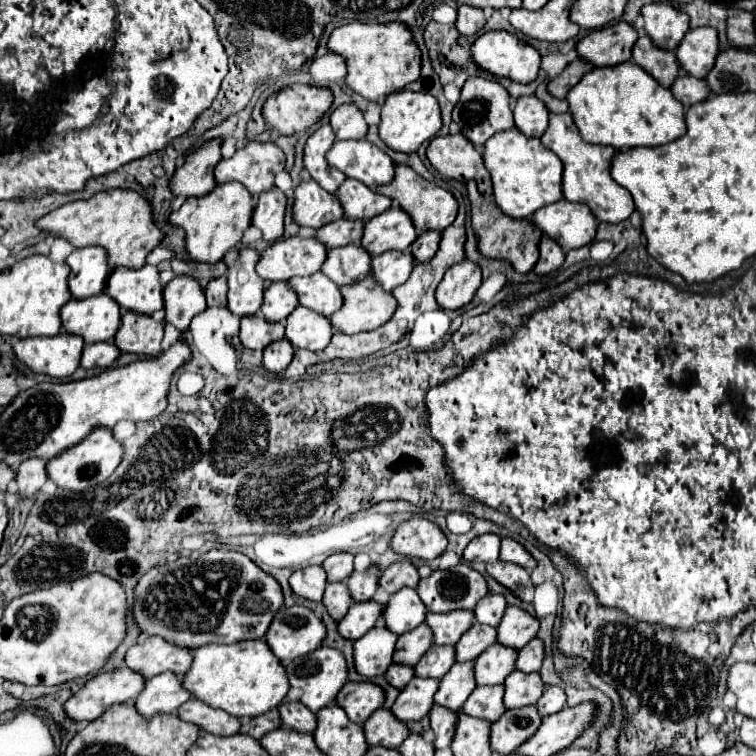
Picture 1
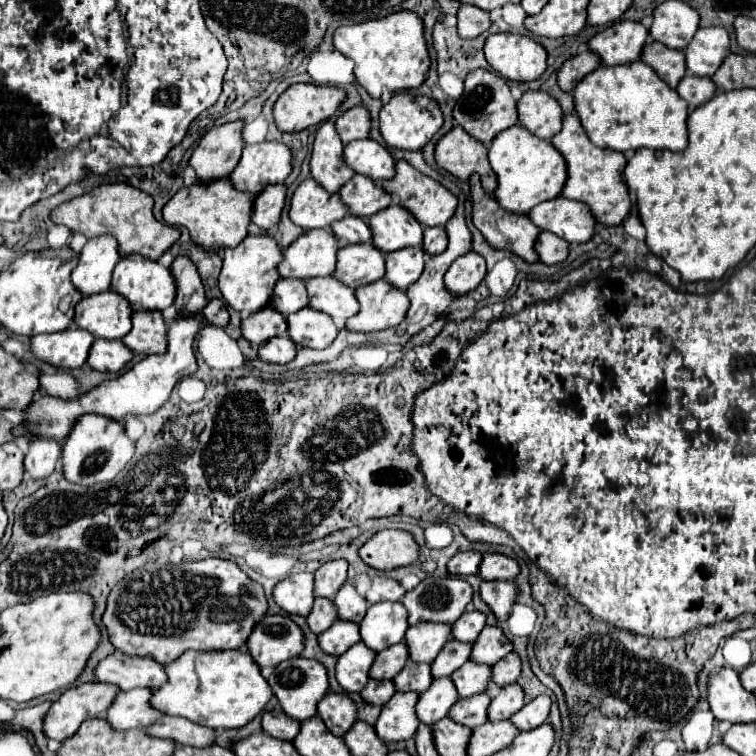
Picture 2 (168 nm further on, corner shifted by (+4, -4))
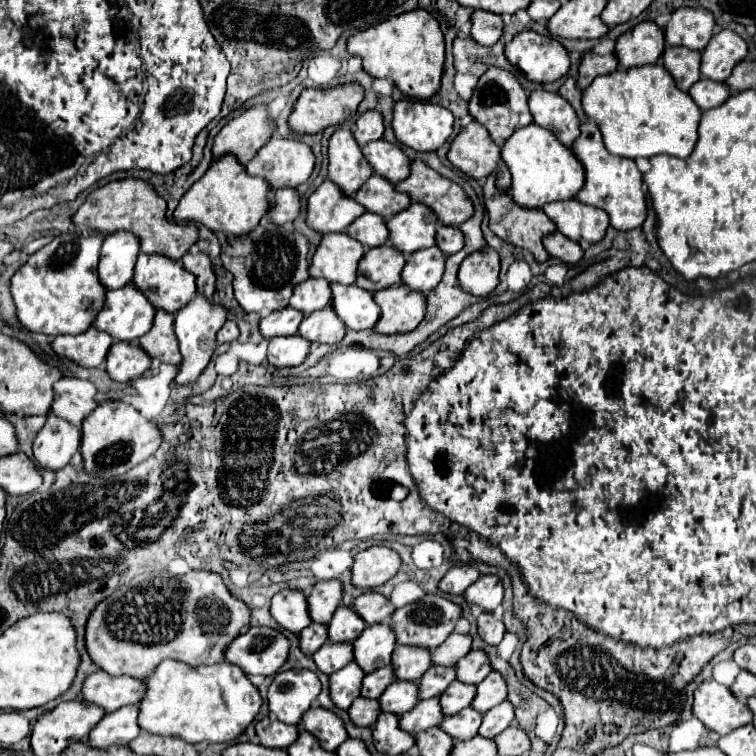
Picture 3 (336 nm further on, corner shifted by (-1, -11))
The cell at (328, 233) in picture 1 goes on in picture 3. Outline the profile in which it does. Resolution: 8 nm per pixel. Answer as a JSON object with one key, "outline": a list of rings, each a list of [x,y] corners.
{"outline":[[[364,212],[360,218],[356,218],[350,228],[348,234],[356,240],[360,240],[366,248],[372,246],[382,246],[388,242],[388,226],[386,226],[386,218],[374,212]]]}

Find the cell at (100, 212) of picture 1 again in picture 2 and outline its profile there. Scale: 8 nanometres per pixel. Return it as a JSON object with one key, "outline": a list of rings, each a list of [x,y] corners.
{"outline":[[[105,183],[91,193],[77,197],[67,205],[61,205],[51,213],[51,221],[69,227],[73,233],[81,233],[87,239],[101,237],[103,233],[113,235],[119,243],[121,257],[141,255],[145,259],[157,261],[179,239],[177,227],[159,223],[153,217],[153,199],[147,193],[125,183]]]}

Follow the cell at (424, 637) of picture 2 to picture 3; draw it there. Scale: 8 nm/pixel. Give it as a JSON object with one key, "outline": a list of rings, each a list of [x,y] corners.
{"outline":[[[396,646],[396,650],[392,652],[392,670],[394,670],[394,678],[396,680],[412,680],[418,682],[420,676],[426,672],[428,666],[432,666],[430,662],[430,654],[424,648],[400,648]]]}

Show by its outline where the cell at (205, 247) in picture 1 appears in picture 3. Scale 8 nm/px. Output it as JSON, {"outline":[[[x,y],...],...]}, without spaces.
{"outline":[[[224,154],[214,160],[206,174],[192,184],[180,198],[174,218],[180,222],[196,222],[212,232],[226,232],[234,236],[248,234],[270,208],[270,186],[260,176],[250,176],[234,154]]]}

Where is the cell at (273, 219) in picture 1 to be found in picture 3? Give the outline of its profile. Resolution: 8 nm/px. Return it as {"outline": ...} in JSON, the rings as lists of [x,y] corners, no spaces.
{"outline":[[[280,188],[274,192],[274,202],[270,208],[272,222],[276,224],[286,224],[294,222],[300,214],[300,196],[292,188]]]}

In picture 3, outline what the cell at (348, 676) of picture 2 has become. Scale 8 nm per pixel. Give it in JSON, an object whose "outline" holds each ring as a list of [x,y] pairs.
{"outline":[[[348,664],[342,670],[330,674],[330,698],[336,708],[348,710],[350,704],[360,696],[360,680],[364,672],[356,668],[356,664]]]}

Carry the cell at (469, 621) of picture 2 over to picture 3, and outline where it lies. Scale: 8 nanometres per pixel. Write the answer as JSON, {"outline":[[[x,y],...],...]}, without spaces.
{"outline":[[[468,634],[448,636],[448,640],[444,640],[444,644],[440,644],[440,648],[432,650],[432,664],[454,666],[462,656],[466,656],[470,652],[470,644],[472,644],[472,638]]]}

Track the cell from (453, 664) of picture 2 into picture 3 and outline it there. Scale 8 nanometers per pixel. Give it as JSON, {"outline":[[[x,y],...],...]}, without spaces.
{"outline":[[[430,666],[426,674],[420,678],[418,684],[418,700],[428,700],[434,696],[440,696],[444,688],[454,680],[454,668],[440,668],[440,666]]]}

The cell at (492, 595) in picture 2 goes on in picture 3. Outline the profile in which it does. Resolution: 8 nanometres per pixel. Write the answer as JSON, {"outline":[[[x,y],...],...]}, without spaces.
{"outline":[[[480,614],[478,616],[478,636],[488,644],[488,646],[498,646],[506,628],[502,620],[496,620],[492,614]]]}

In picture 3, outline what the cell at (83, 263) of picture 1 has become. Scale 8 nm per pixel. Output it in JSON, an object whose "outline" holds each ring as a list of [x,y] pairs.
{"outline":[[[118,230],[106,236],[100,252],[98,276],[108,290],[122,288],[128,282],[132,282],[138,254],[140,238],[136,234]]]}

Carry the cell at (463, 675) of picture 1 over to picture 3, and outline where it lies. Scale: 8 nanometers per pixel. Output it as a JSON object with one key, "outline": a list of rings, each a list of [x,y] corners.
{"outline":[[[438,698],[422,700],[412,710],[408,710],[404,716],[400,716],[400,730],[414,736],[416,732],[422,732],[426,728],[440,726],[442,720],[444,720],[444,714],[440,712]]]}

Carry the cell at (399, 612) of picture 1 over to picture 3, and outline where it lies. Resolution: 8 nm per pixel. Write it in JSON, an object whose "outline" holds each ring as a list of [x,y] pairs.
{"outline":[[[374,624],[368,626],[360,638],[352,642],[352,648],[354,662],[364,670],[364,674],[370,674],[390,664],[390,656],[396,648],[396,636],[392,636],[392,630],[388,626]]]}

